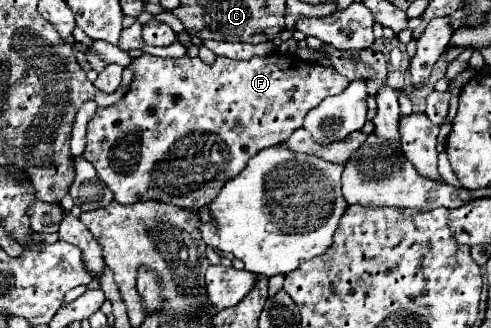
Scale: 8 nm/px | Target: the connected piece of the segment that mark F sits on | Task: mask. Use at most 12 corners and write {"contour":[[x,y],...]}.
{"contour":[[142,53],[84,159],[200,209],[350,83],[280,53]]}

